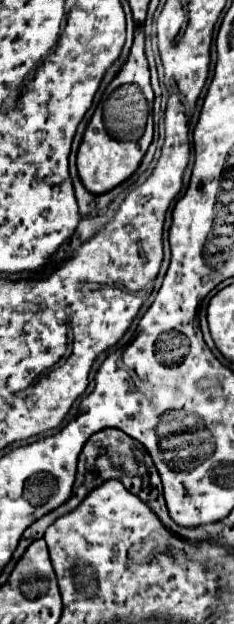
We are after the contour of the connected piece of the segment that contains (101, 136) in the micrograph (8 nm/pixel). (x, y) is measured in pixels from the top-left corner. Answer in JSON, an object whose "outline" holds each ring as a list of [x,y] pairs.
{"outline":[[[90,122],[78,150],[78,174],[86,190],[94,194],[104,194],[114,186],[118,186],[120,182],[124,182],[126,178],[130,178],[138,168],[142,156],[146,154],[150,142],[152,142],[152,130],[146,130],[144,136],[136,142],[120,142],[120,140],[114,140],[102,126],[92,126]]]}

